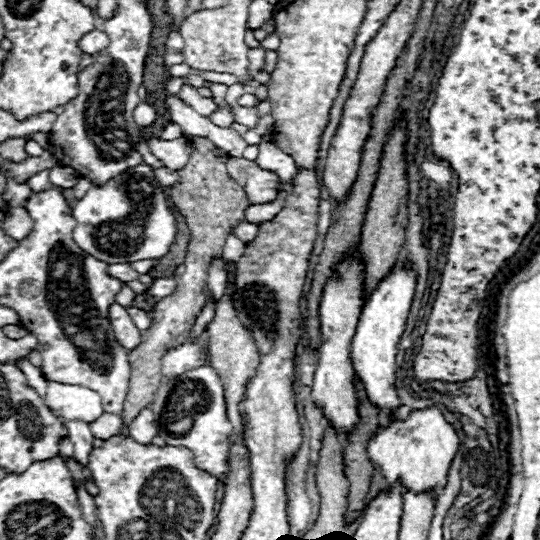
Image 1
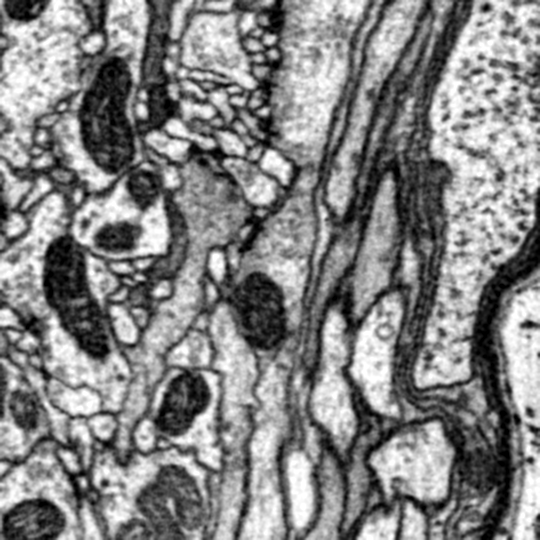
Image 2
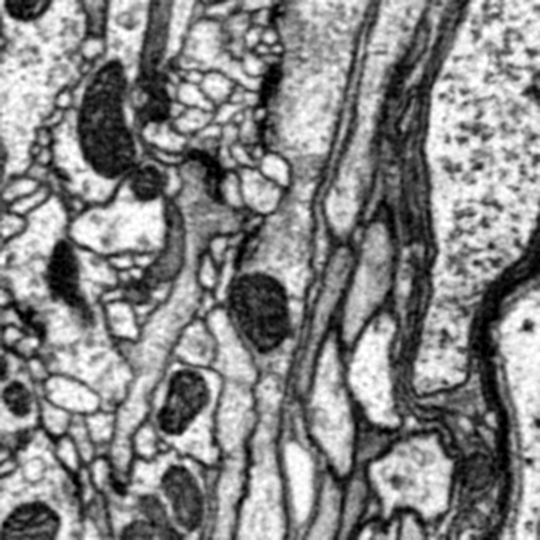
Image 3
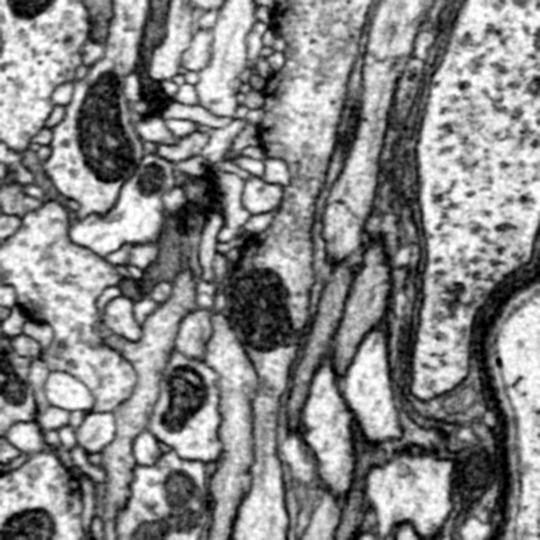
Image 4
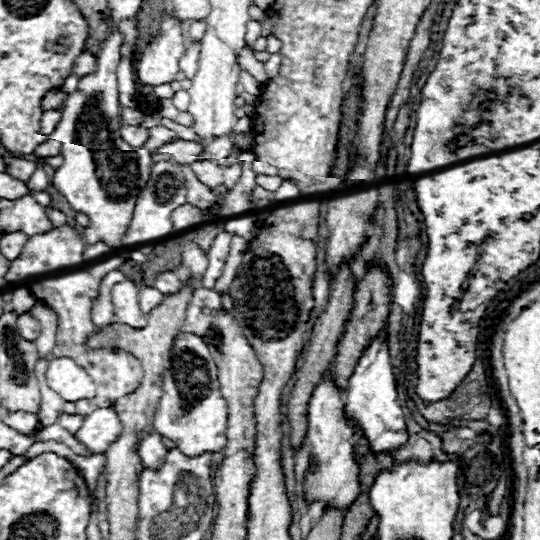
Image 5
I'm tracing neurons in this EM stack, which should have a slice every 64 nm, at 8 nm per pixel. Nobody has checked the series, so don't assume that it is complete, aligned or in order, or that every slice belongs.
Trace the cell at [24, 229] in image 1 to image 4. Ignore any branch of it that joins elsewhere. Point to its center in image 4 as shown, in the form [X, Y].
[3, 229]

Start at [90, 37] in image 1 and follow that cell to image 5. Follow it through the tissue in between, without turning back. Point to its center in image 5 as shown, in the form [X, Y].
[84, 65]

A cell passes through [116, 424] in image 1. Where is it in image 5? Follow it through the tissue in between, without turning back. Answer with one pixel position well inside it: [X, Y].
[101, 427]

